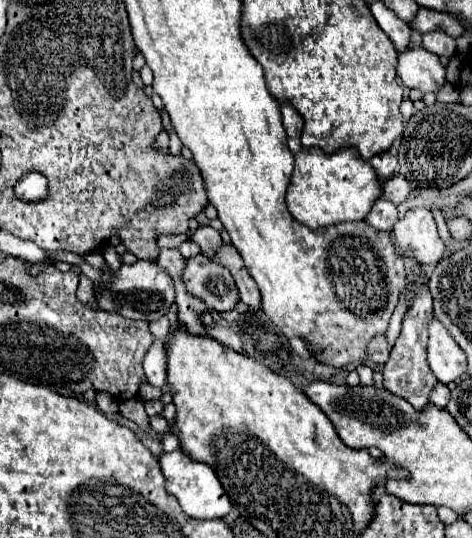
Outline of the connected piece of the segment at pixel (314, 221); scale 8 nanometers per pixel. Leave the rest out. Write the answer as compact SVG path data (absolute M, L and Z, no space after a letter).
M293 132L287 134L287 142L295 156L295 168L287 190L287 206L293 218L311 228L363 220L373 202L381 196L383 182L375 174L373 166L353 148L343 148L333 154L301 148L299 142L293 142Z

